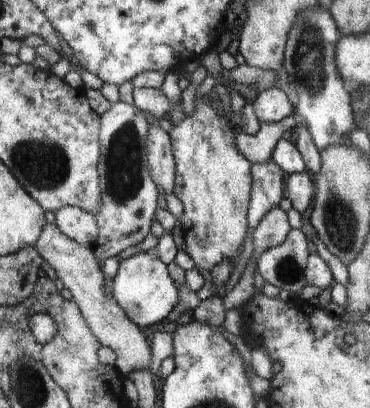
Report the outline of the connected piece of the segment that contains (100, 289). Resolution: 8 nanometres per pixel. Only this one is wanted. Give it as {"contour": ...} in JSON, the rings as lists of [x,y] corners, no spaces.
{"contour":[[[48,222],[43,225],[42,234],[39,236],[35,248],[48,262],[52,277],[60,279],[64,287],[72,293],[72,299],[82,310],[91,332],[99,338],[100,345],[106,346],[116,353],[115,367],[124,372],[125,376],[136,370],[149,370],[150,340],[140,331],[140,327],[128,319],[125,311],[111,294],[111,290],[110,293],[107,291],[107,282],[90,247],[86,244],[80,245],[67,238],[55,223]]]}

